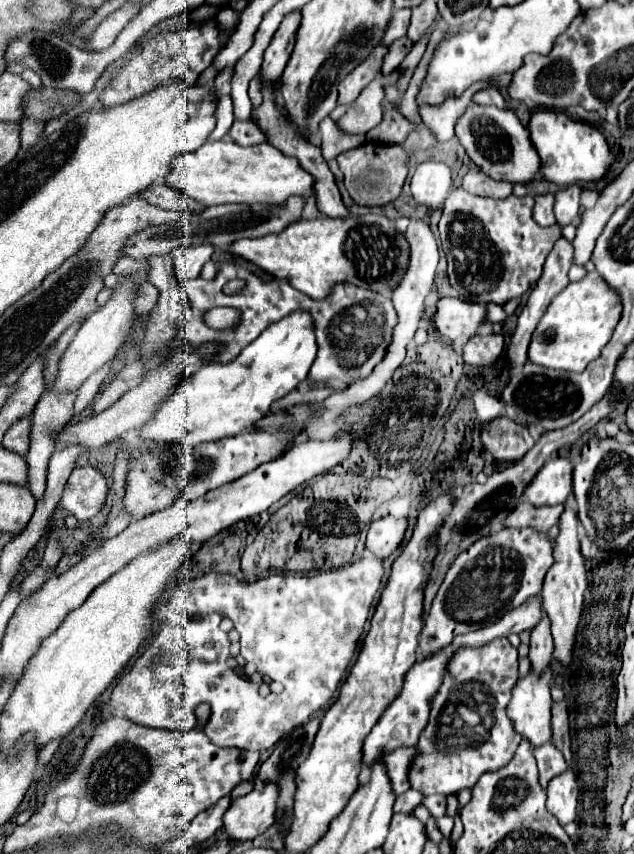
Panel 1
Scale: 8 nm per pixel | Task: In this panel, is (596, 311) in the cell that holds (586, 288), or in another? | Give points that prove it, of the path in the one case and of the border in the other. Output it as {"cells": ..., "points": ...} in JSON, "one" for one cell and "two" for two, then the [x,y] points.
{"cells":"one","points":[[600,305]]}

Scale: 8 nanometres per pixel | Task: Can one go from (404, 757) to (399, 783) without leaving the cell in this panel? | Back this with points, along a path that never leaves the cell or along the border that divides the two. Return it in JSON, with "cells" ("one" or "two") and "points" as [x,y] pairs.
{"cells":"one","points":[[400,770]]}

